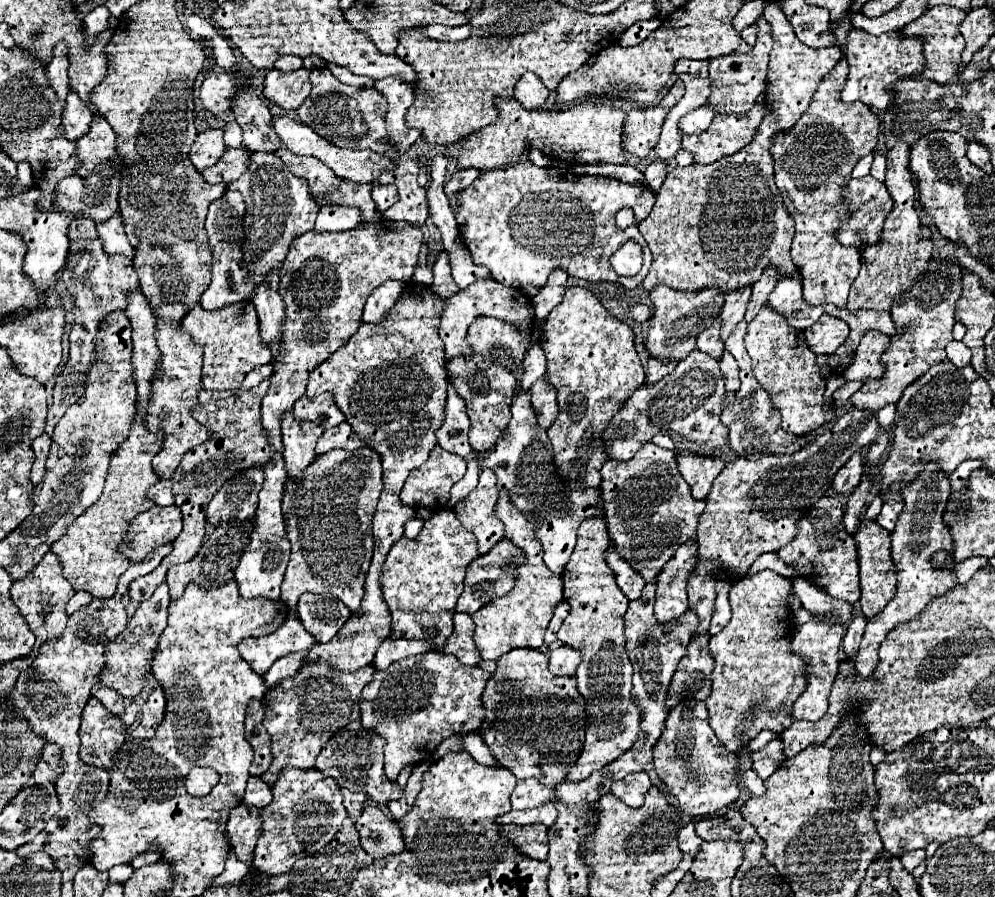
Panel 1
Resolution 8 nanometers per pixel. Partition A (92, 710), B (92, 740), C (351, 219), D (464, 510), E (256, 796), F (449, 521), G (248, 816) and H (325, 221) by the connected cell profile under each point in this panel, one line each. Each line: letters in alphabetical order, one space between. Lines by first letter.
A B
C H
D
E
F
G

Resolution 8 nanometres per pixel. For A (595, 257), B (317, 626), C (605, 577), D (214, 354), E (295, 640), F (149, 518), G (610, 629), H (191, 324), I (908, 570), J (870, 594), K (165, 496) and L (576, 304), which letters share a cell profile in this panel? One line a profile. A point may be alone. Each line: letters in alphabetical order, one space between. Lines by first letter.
A
B
C G
D H
E
F
I
J
K
L

